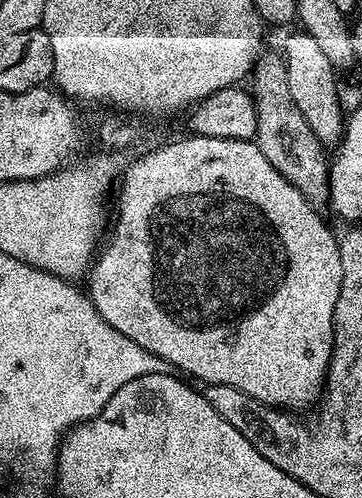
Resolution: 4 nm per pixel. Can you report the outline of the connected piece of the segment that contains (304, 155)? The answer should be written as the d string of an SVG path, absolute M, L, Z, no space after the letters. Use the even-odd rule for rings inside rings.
M263 51L254 61L254 67L248 77L248 91L256 106L256 134L254 143L260 154L280 170L280 174L306 196L309 204L326 206L330 203L330 168L328 152L312 134L304 114L296 107L292 93L288 90L288 74L283 53ZM327 152L327 156L326 156Z

